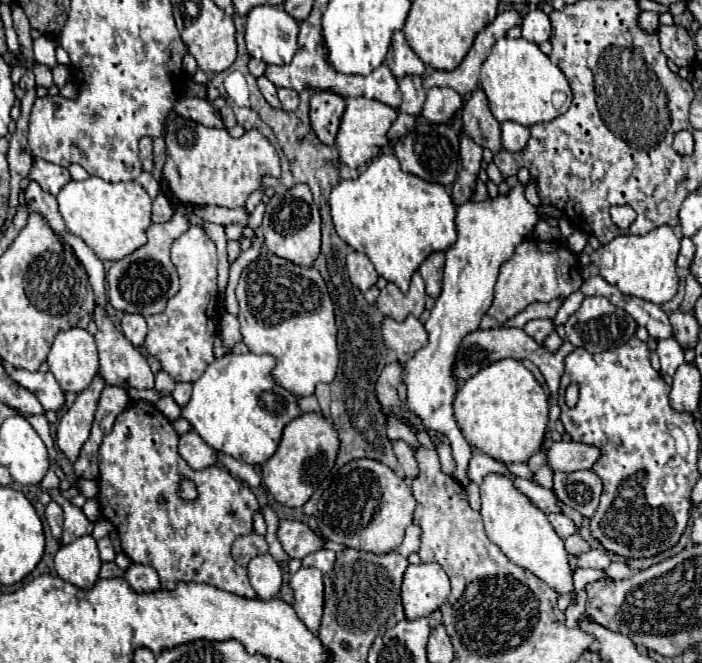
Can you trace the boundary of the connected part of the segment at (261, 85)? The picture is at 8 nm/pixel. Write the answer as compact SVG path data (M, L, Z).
M264 75L258 77L258 89L260 89L260 93L264 95L264 99L266 99L274 109L280 107L280 101L278 101L278 95L276 95L276 87L274 87L274 83L270 83Z

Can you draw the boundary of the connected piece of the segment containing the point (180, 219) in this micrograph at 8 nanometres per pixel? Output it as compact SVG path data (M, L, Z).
M174 203L174 215L170 217L170 221L162 225L150 225L146 231L148 243L110 267L110 271L106 273L108 297L116 311L140 313L144 317L164 311L168 299L178 291L178 273L170 261L170 247L188 229L190 229L190 221L186 207L182 203Z

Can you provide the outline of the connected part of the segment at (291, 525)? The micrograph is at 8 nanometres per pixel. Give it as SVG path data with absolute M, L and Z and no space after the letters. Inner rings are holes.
M280 519L278 523L278 541L282 543L284 551L292 559L302 559L312 551L318 551L324 543L322 537L314 535L314 531L300 521L290 521L290 519Z

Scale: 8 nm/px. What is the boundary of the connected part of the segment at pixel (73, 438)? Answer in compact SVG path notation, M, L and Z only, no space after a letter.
M96 375L86 391L82 391L74 405L68 409L68 413L58 423L58 449L74 463L84 441L90 435L90 425L96 413L96 405L100 399L102 389L106 387L106 381Z

